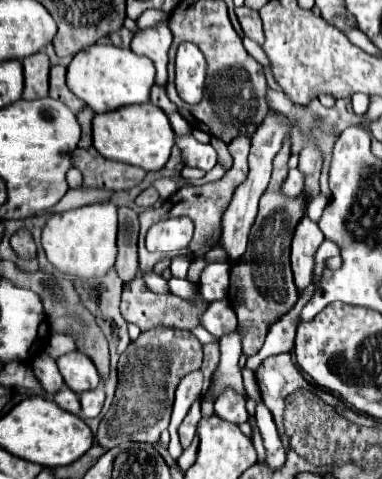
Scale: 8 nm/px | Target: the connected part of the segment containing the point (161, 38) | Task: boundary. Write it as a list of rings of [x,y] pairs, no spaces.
[[[167,19],[159,21],[153,27],[137,31],[131,41],[131,47],[137,55],[145,55],[155,63],[155,69],[157,69],[155,83],[157,85],[167,83],[167,53],[169,53],[171,41],[173,41],[173,35],[167,25]]]

